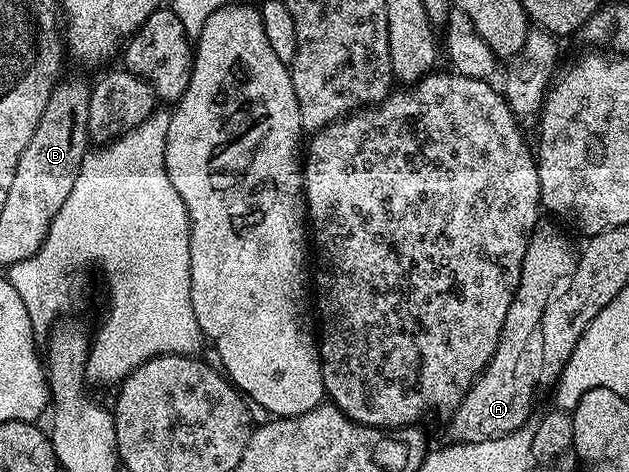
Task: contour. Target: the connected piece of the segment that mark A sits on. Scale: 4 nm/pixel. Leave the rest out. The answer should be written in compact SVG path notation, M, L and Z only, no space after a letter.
M539 219L524 254L520 285L513 294L512 305L501 328L500 342L488 367L466 392L461 405L449 419L451 441L471 444L510 436L527 425L534 392L543 381L544 338L540 322L552 296L568 290L578 265L577 251L555 221Z

